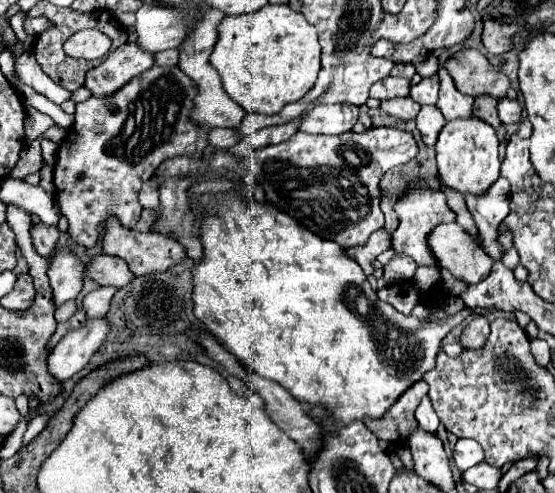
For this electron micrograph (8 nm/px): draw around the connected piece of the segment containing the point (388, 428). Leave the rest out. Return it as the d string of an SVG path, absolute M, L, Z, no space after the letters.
M418 381L414 387L406 391L406 395L402 395L402 399L398 399L398 403L394 403L394 407L390 407L390 411L386 413L386 419L378 419L378 421L366 419L366 427L382 441L388 441L394 445L406 443L414 427L418 427L414 411L420 405L422 397L426 395L428 395L428 383Z

